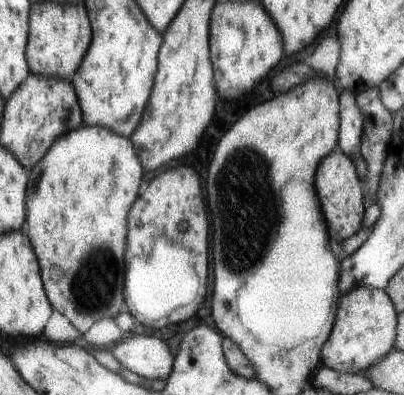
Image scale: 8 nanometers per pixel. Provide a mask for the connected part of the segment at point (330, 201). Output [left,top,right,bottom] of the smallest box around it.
[315,149,367,247]

